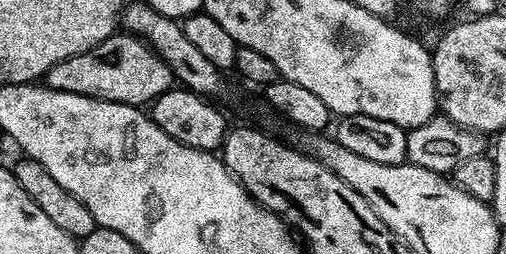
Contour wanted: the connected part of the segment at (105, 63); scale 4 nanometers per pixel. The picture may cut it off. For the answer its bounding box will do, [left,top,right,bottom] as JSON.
[45,33,173,107]

